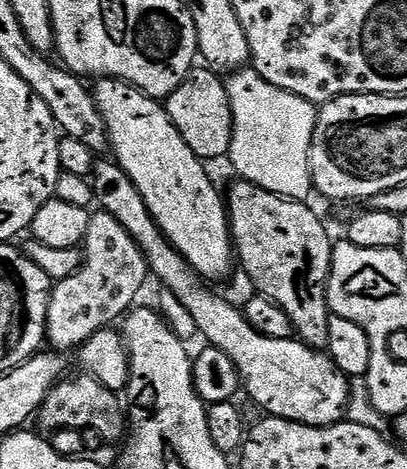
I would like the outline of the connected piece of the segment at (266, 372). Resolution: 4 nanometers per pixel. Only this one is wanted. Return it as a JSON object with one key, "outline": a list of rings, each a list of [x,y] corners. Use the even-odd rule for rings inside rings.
{"outline":[[[107,159],[96,160],[93,174],[98,208],[104,213],[113,215],[113,219],[117,219],[117,223],[121,223],[121,227],[125,227],[125,231],[129,231],[129,235],[135,240],[137,247],[141,247],[143,258],[147,260],[148,274],[154,280],[156,277],[175,296],[174,300],[177,304],[185,307],[185,311],[189,311],[189,315],[193,315],[193,323],[198,336],[204,337],[204,342],[207,345],[225,351],[225,355],[229,355],[229,359],[233,359],[233,363],[239,371],[242,388],[245,393],[247,389],[248,395],[264,409],[262,412],[273,417],[296,421],[302,425],[338,425],[340,421],[344,420],[347,416],[347,404],[351,398],[351,382],[337,367],[337,363],[333,363],[330,353],[322,349],[310,349],[298,339],[269,339],[265,335],[253,331],[249,319],[245,319],[242,308],[238,304],[230,305],[225,298],[218,297],[211,290],[214,288],[210,284],[204,283],[199,274],[191,268],[191,264],[171,246],[170,239],[163,234],[161,227],[153,219],[149,207],[145,207],[145,199],[141,195],[141,191],[137,191],[133,179],[129,179],[129,175],[125,175],[125,171],[114,160],[103,160]]]}

